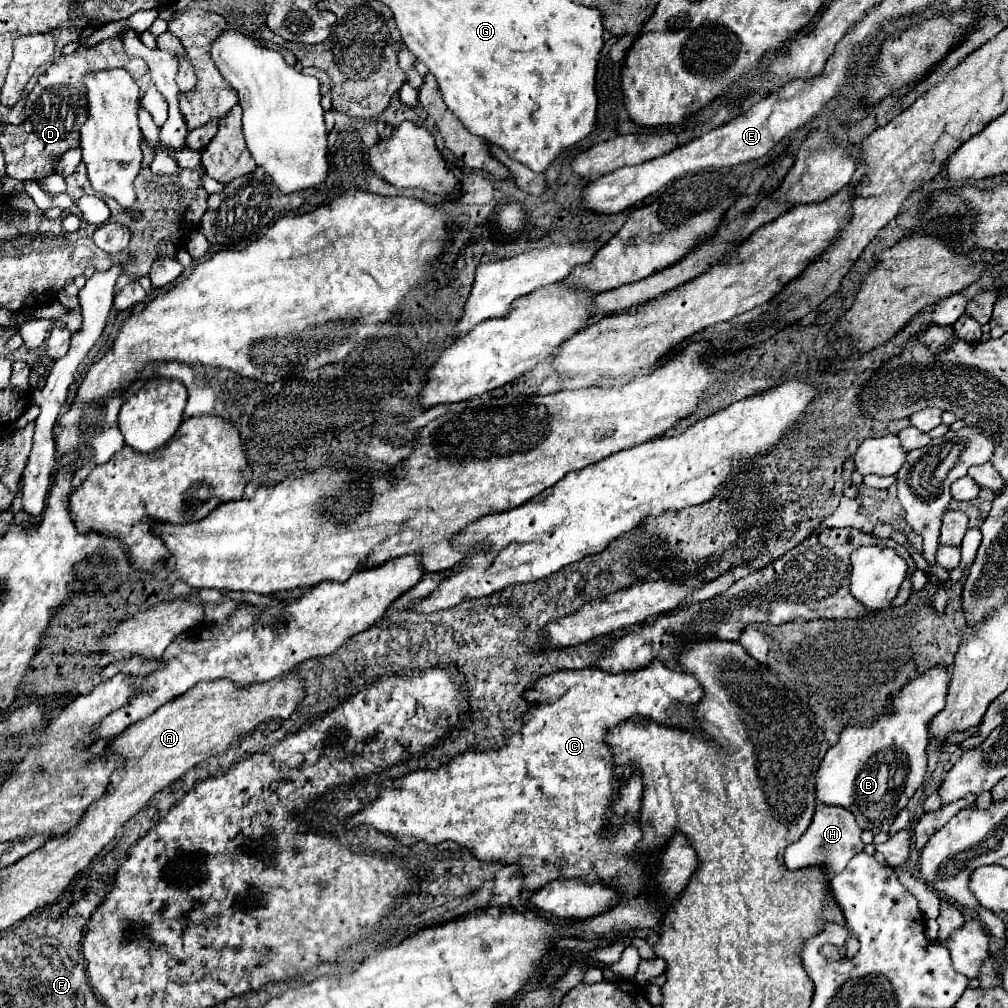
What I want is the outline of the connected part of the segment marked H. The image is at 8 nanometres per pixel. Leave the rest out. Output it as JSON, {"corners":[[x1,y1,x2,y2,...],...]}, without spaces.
{"corners":[[821,802,815,808,815,816,811,826,807,828,807,832,793,844,787,846,785,850,785,864,789,870,797,870,797,868,805,868,805,866,813,866,819,864,827,870,829,878,837,876,847,862,859,854,863,850,863,840,861,840,861,828,855,822,855,816,849,810,843,810,841,806,823,806]]}

